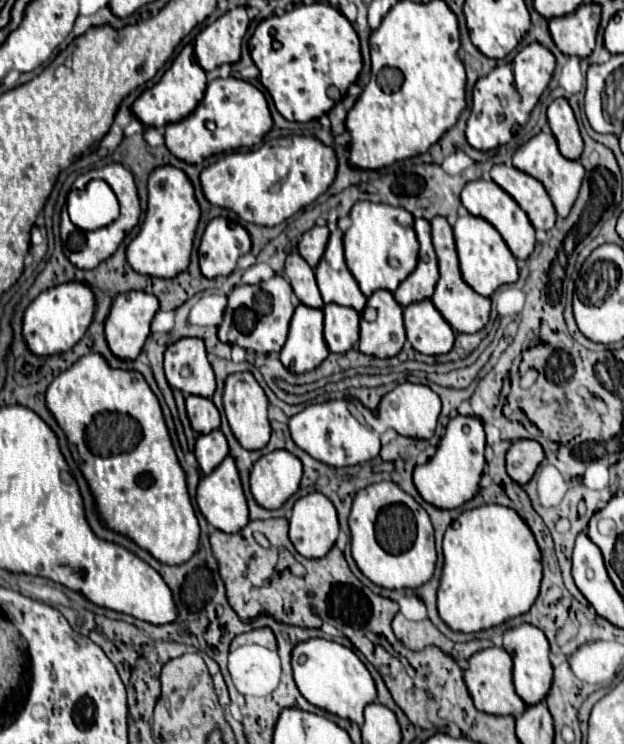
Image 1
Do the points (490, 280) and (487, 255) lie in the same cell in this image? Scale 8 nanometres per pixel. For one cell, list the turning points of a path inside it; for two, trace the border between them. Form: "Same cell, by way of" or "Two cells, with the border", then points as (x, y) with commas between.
Same cell, by way of (493, 268)

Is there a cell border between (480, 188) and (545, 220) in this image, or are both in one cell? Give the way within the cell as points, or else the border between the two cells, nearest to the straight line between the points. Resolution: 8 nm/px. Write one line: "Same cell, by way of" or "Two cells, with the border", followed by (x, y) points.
Two cells, with the border (488, 177), (517, 201), (521, 209), (527, 212), (534, 227)

